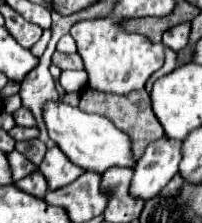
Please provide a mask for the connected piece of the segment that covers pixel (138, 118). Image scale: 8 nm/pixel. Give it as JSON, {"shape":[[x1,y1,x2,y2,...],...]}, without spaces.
{"shape":[[82,89,82,99,80,99,80,109,84,113,96,113,102,117,108,117,120,131,124,131,130,137,130,145,132,145,132,157,138,159,142,157,146,145,150,141,156,141,158,137,164,135,164,129,160,125,160,121,156,119,156,115,152,113,152,105,150,105,150,95,146,93,146,89,138,91,138,93,130,93,130,97,106,97,102,93,90,93,90,89]]}

